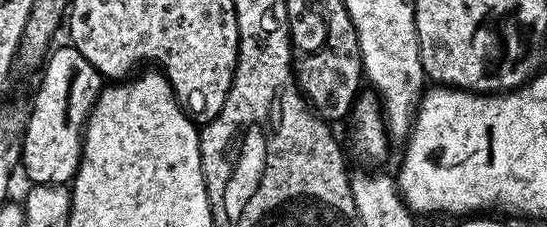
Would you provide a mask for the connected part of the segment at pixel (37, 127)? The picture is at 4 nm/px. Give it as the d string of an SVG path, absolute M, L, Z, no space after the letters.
M63 43L56 49L41 66L42 78L38 81L34 102L28 108L26 130L22 133L20 169L26 172L27 182L35 185L69 186L78 173L82 158L86 118L94 110L98 95L104 88L104 78L73 45Z

